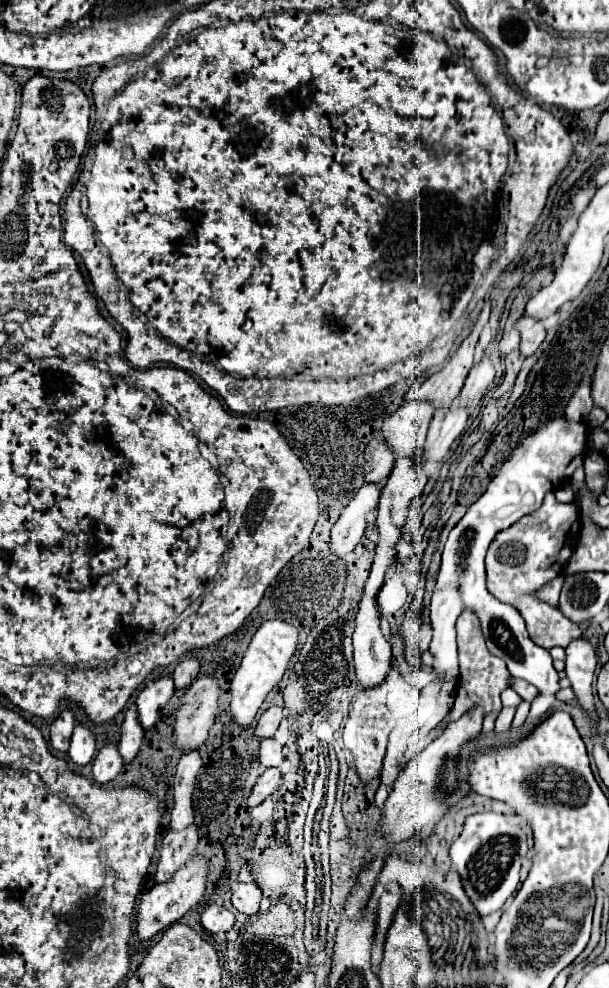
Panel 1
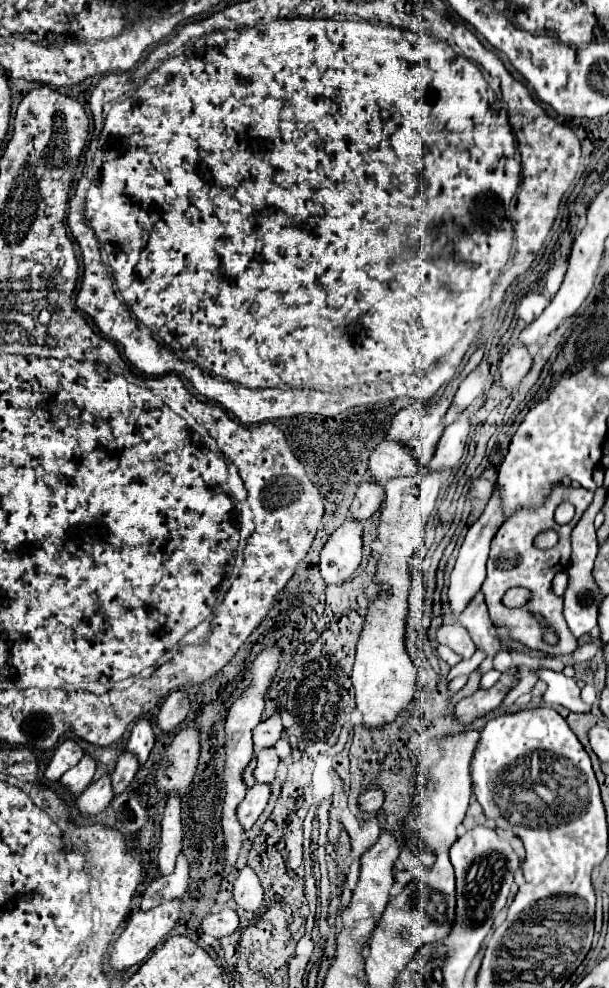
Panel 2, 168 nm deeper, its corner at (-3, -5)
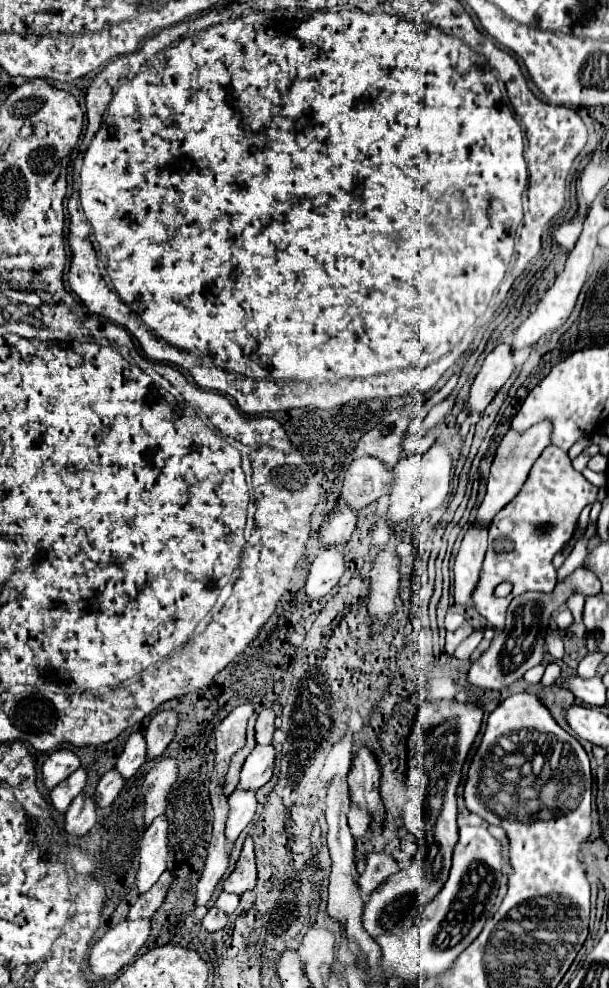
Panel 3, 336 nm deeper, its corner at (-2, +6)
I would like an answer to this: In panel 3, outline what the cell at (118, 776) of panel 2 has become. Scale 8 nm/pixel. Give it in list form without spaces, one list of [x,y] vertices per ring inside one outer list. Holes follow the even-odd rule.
[[[110,769],[108,773],[104,773],[104,777],[100,779],[100,783],[96,787],[98,807],[108,807],[116,799],[116,795],[120,793],[122,787],[124,787],[124,777],[118,773],[118,769]]]

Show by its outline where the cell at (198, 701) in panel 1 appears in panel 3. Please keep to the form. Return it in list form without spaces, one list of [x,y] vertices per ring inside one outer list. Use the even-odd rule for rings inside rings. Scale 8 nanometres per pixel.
[[[172,755],[158,759],[150,769],[150,773],[146,775],[142,783],[142,793],[146,797],[146,813],[144,813],[146,825],[150,825],[154,817],[166,811],[166,799],[176,779],[178,779],[178,759]]]

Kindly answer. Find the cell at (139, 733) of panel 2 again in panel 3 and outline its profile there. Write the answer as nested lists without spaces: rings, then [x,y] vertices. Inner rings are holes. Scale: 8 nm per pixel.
[[[134,731],[126,741],[126,747],[116,763],[116,769],[120,769],[124,779],[130,779],[144,761],[146,761],[146,741],[142,733]]]

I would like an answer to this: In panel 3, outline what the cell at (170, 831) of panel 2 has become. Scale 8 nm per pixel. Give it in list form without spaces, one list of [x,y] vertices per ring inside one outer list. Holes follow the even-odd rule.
[[[158,815],[146,829],[140,843],[140,869],[138,869],[138,891],[148,891],[158,877],[166,871],[170,855],[168,845],[168,817]]]

